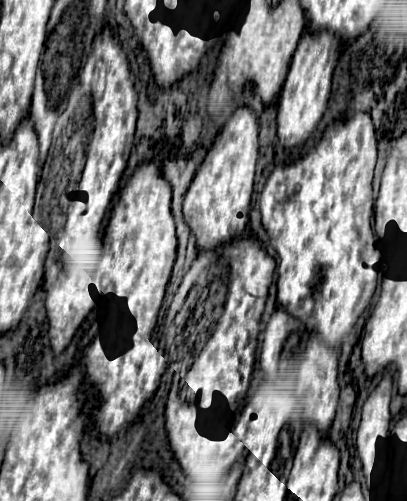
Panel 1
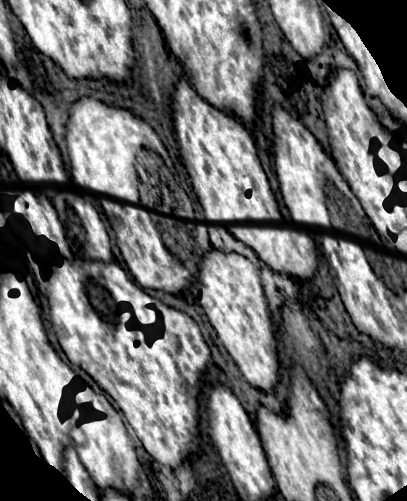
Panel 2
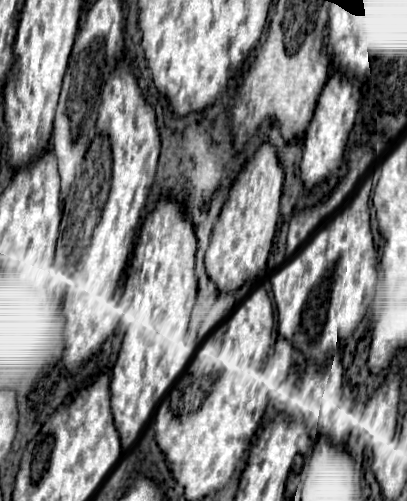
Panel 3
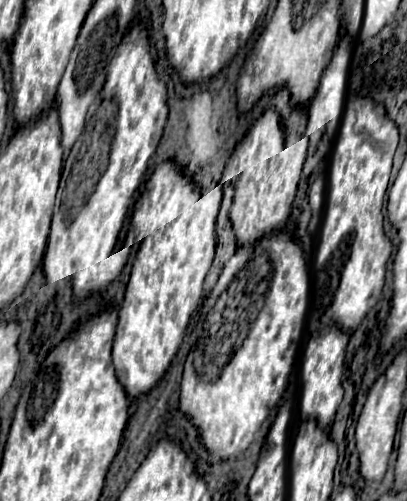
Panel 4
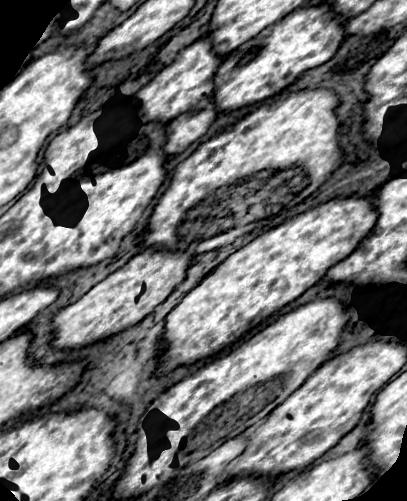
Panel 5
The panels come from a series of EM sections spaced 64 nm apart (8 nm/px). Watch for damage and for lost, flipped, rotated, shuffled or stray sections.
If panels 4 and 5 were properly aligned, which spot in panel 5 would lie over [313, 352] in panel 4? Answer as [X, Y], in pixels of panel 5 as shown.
[176, 100]

